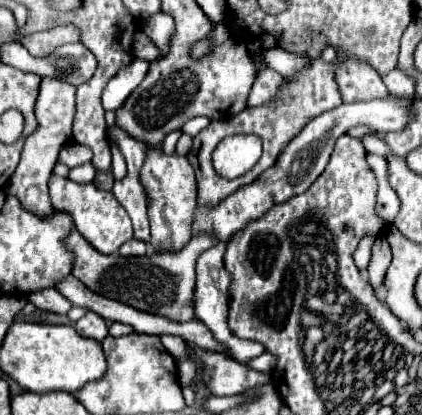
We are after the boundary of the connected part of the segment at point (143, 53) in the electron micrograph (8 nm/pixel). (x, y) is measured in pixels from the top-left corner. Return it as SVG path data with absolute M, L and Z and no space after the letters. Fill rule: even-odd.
M137 30L135 36L133 36L133 54L137 58L147 58L147 60L155 60L157 58L155 44L141 30Z

